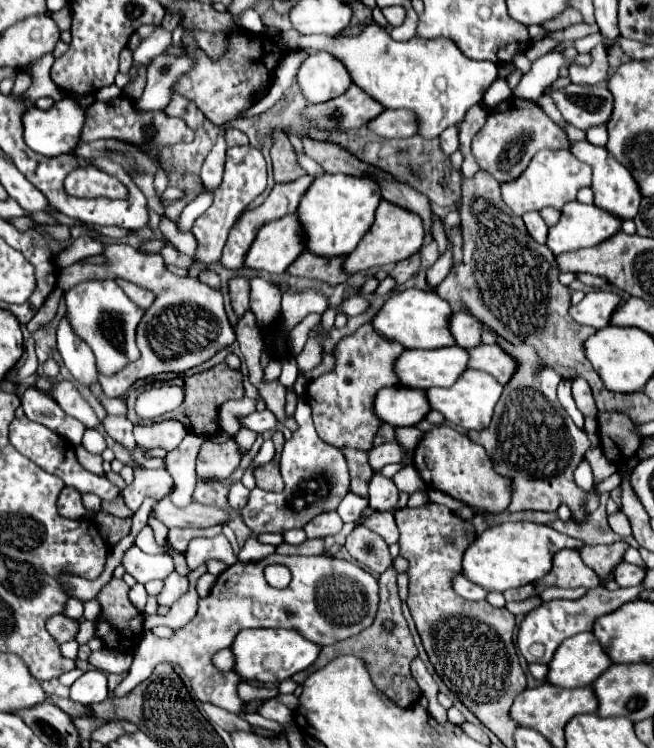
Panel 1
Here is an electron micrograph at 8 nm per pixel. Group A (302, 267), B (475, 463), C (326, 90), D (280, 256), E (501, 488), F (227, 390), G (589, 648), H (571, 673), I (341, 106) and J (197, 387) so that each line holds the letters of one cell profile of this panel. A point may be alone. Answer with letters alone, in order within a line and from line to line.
A
B E
C
D
F J
G H
I

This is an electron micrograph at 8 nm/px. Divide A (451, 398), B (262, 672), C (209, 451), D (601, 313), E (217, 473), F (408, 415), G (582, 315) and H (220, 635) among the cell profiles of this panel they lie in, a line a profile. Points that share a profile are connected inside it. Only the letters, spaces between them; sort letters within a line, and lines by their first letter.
A
B
C E
D G
F
H

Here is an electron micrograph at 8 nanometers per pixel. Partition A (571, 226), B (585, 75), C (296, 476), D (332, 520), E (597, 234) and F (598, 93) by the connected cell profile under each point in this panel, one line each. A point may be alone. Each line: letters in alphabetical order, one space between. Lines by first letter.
A E
B
C
D
F

